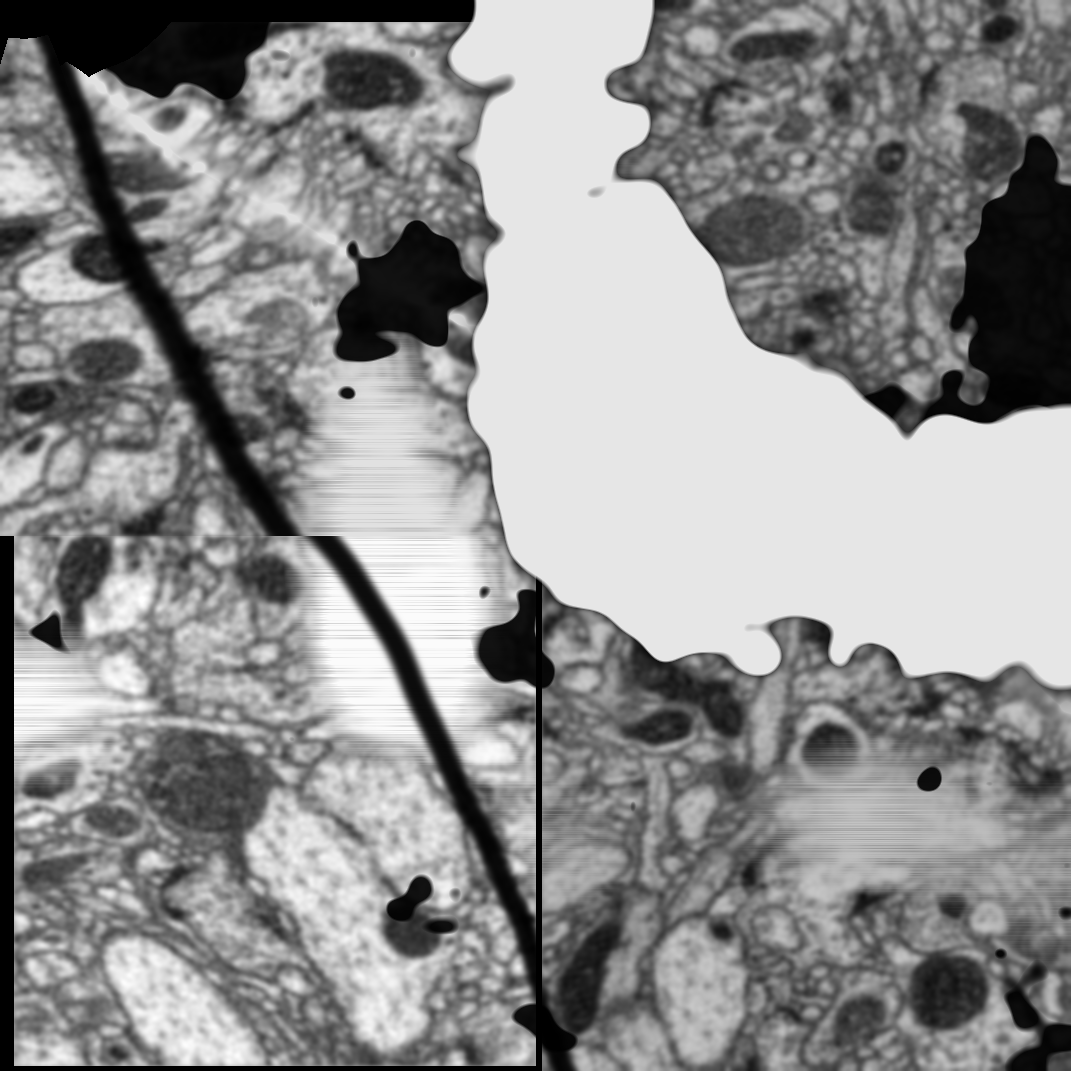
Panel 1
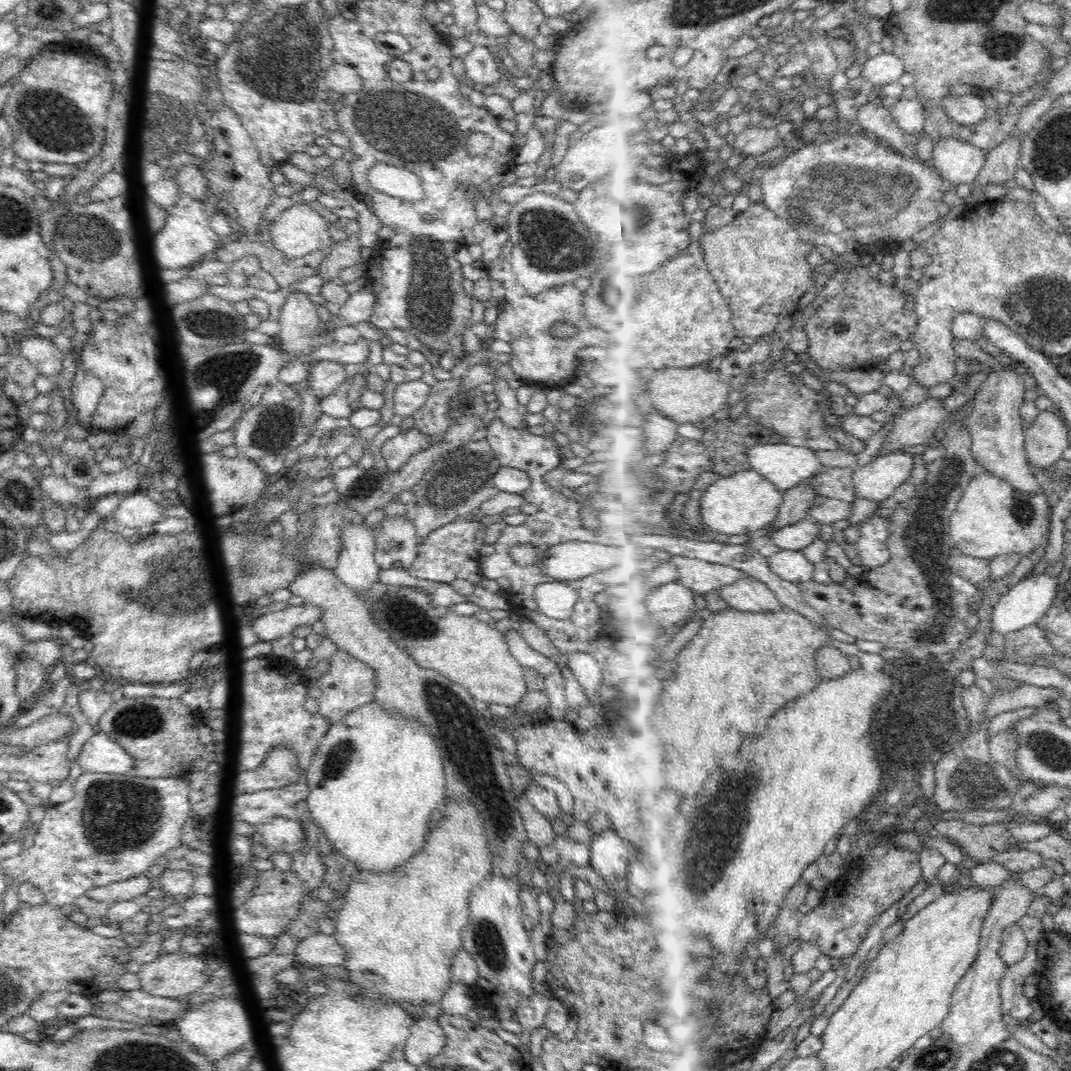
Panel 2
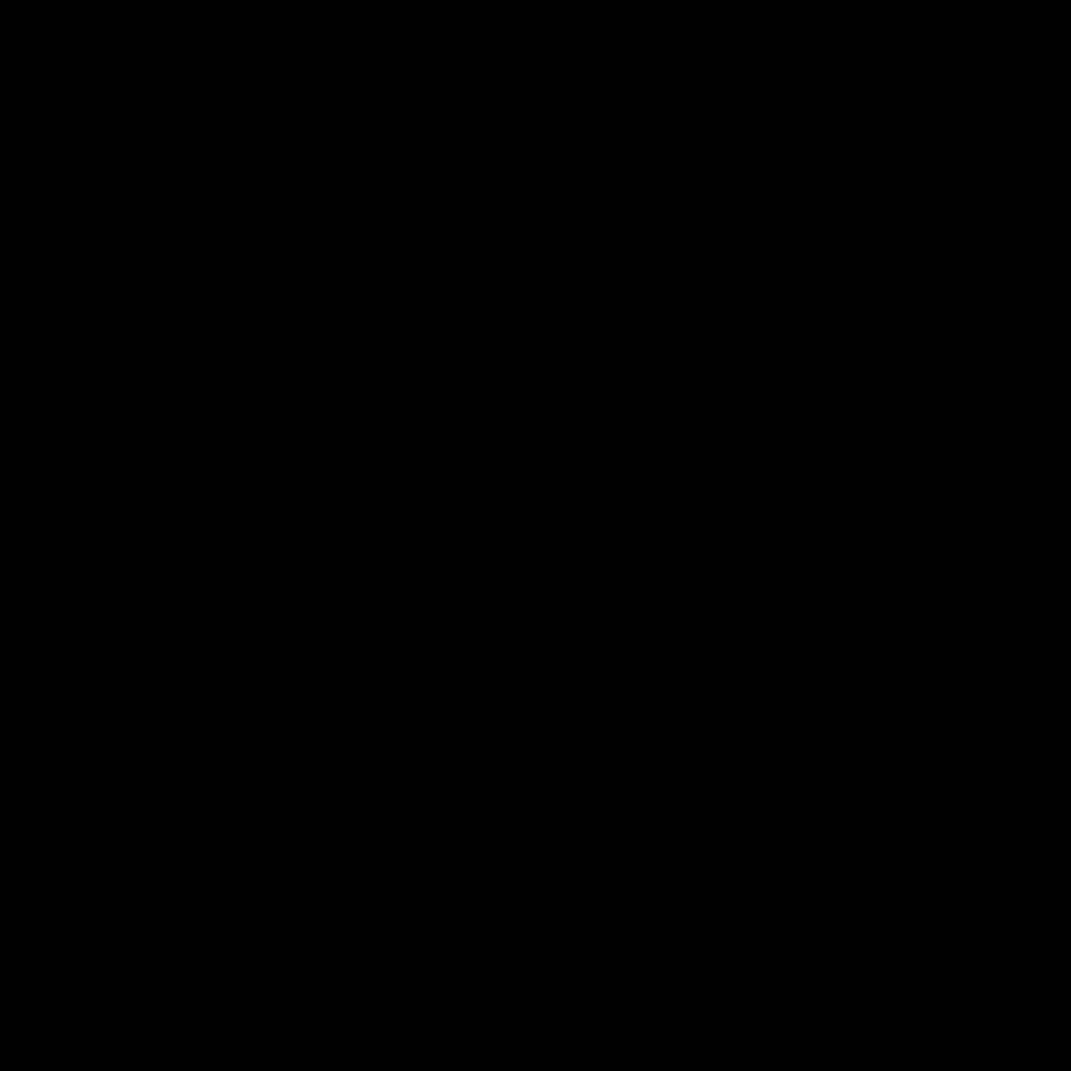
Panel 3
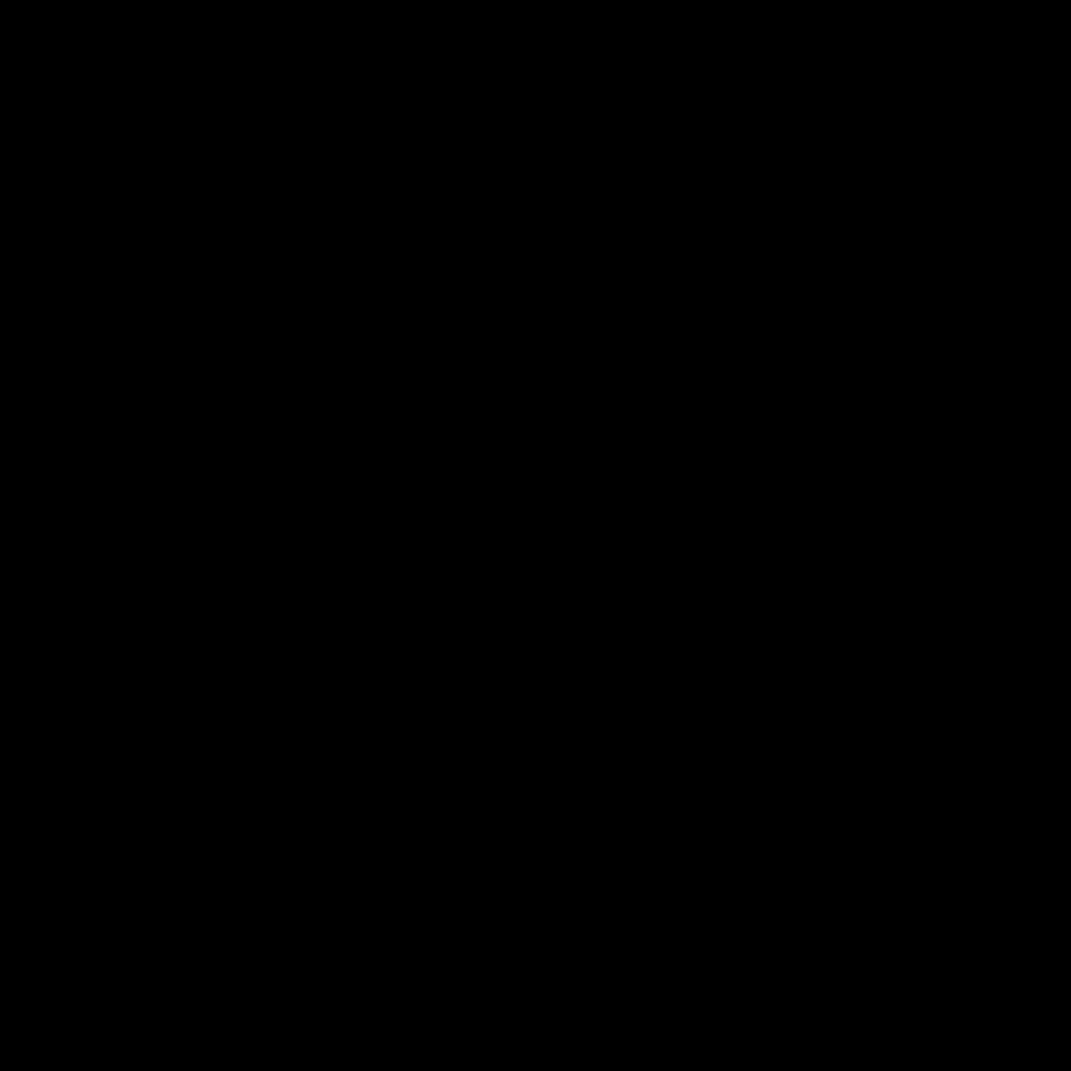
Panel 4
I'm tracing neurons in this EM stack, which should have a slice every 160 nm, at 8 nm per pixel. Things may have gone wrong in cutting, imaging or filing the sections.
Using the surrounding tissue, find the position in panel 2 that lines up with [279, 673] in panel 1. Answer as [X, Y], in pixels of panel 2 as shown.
[857, 598]

